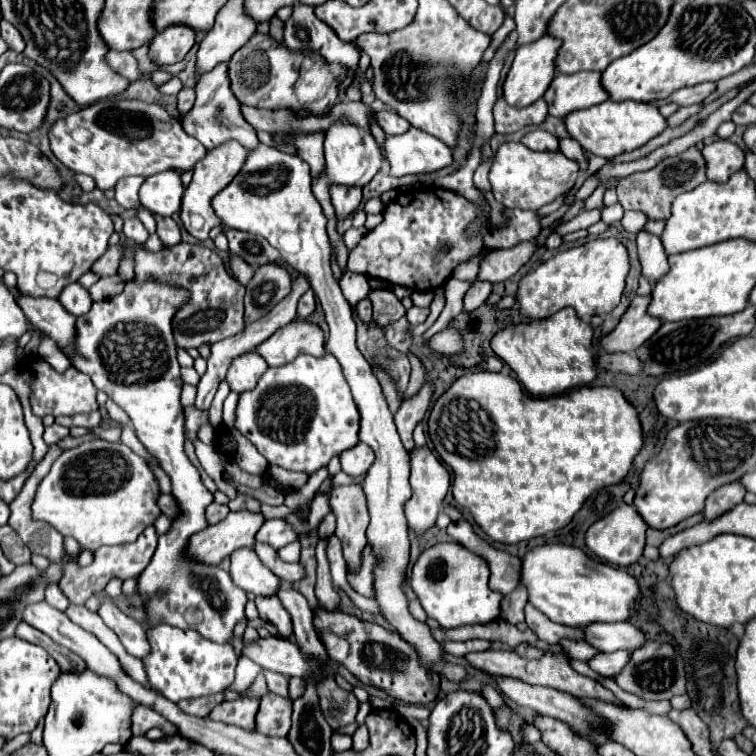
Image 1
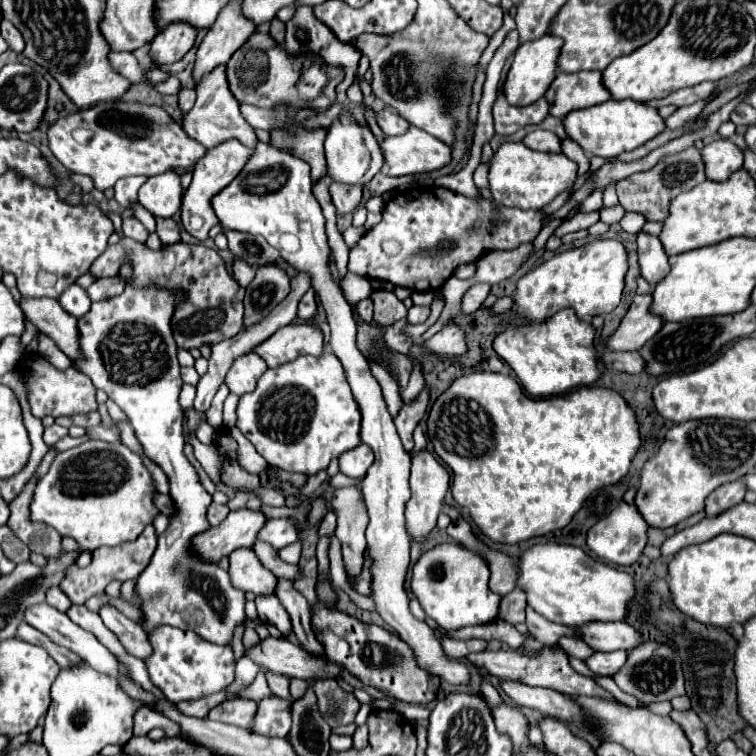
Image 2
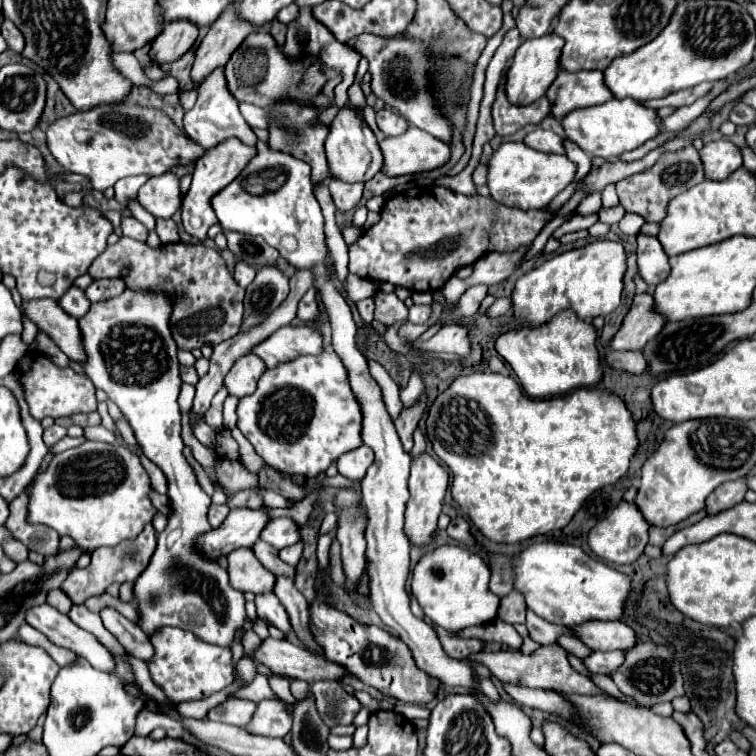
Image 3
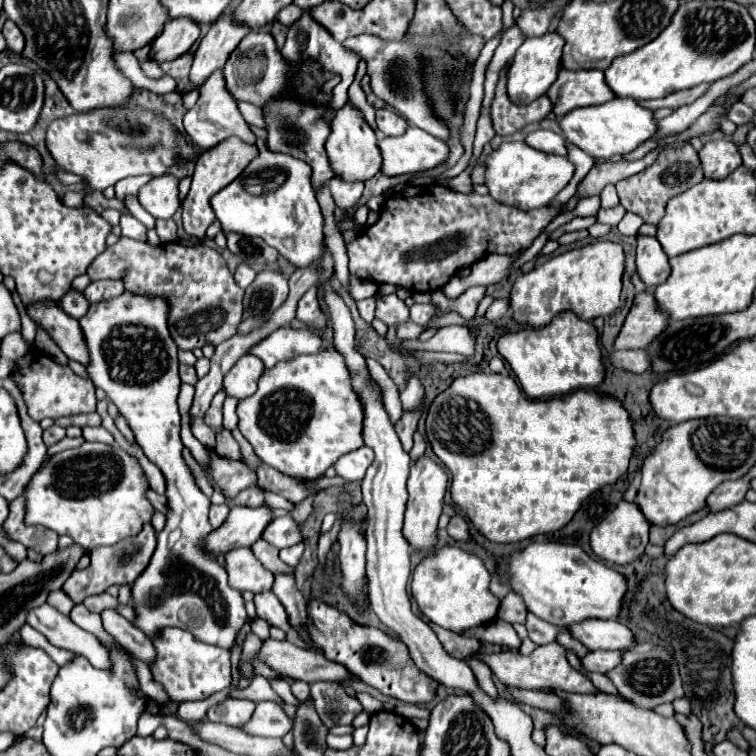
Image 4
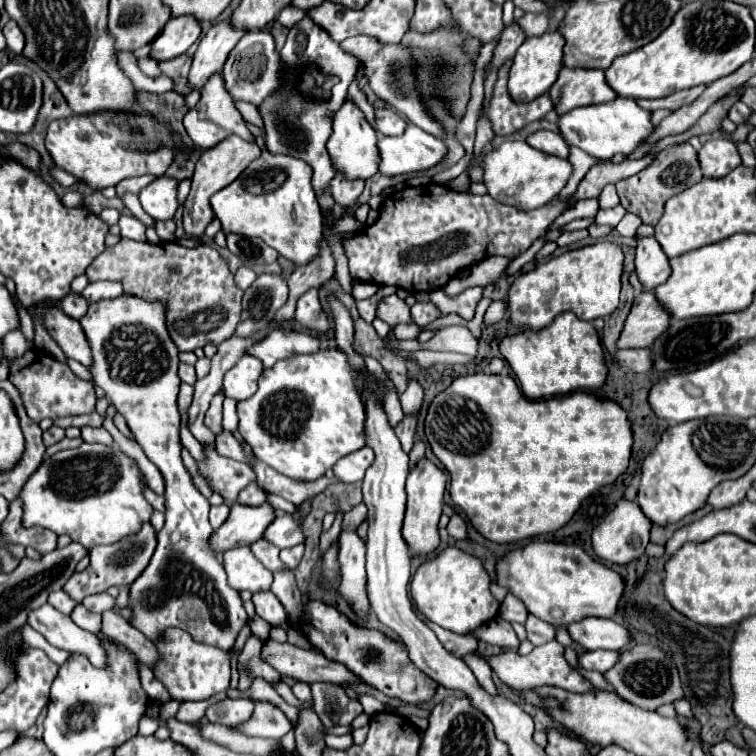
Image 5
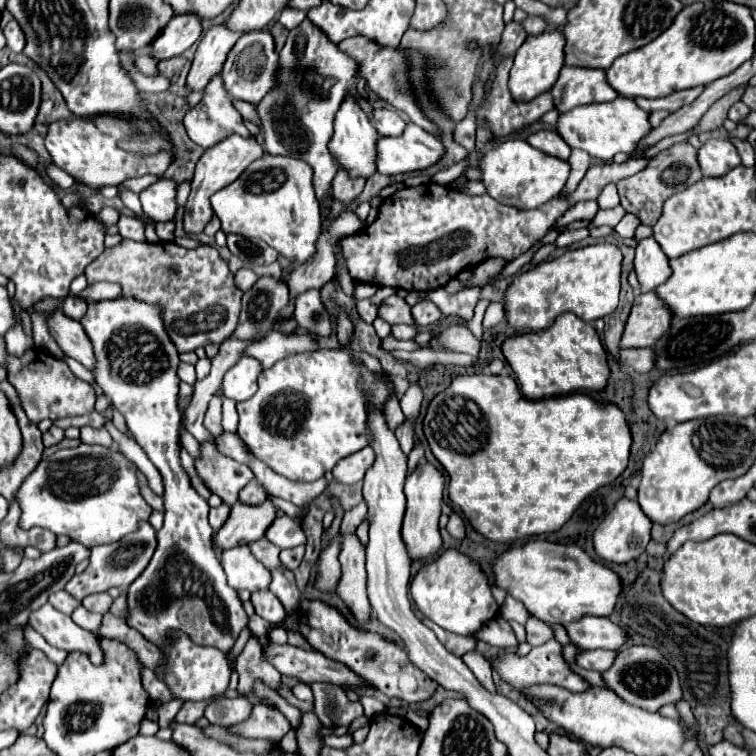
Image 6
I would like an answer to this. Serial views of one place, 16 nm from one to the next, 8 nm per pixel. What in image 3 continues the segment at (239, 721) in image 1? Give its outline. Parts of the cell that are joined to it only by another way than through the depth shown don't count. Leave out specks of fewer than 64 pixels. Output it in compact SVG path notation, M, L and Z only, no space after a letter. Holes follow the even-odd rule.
M228 698L222 704L214 706L208 710L208 720L214 722L224 722L232 726L246 726L252 720L252 714L256 710L256 702L252 700L238 700L238 698Z

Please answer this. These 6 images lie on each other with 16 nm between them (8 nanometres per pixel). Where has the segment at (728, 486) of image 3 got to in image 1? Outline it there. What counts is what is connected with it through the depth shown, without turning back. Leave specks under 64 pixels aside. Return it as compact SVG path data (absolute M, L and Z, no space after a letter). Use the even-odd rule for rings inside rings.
M740 480L716 488L706 500L706 510L704 510L706 520L712 520L712 518L728 512L730 508L738 506L744 500L744 494L746 494L746 488L740 484Z

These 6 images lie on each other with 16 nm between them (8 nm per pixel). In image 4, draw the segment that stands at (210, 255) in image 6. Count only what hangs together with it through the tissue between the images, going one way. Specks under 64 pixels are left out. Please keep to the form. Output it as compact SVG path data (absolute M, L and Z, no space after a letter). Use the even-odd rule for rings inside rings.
M120 238L118 244L108 246L86 270L92 282L96 280L122 280L126 292L134 292L148 298L162 298L168 304L168 330L178 350L194 350L204 344L220 344L236 334L236 328L242 318L242 296L244 290L234 282L232 272L228 270L224 258L218 250L198 244L198 246L182 246L178 242L150 246L148 242L134 242L128 238Z

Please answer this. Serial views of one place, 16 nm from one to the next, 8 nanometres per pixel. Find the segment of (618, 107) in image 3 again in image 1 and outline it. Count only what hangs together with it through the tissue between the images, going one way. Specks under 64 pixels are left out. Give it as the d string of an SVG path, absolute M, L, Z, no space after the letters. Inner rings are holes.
M606 100L592 108L584 108L584 110L576 110L568 114L564 118L564 124L570 138L574 138L584 148L586 154L614 158L622 152L632 152L644 146L654 136L658 136L666 128L666 118L658 112L656 106L650 106L644 102L624 100L616 104L614 100Z

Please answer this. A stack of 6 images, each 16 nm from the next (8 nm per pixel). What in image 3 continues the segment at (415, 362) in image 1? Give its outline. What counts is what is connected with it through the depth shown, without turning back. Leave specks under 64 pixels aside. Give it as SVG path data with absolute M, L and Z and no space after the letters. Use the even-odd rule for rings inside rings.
M413 371L409 378L408 384L403 391L400 392L400 399L404 407L414 405L424 391L424 384L417 371Z

